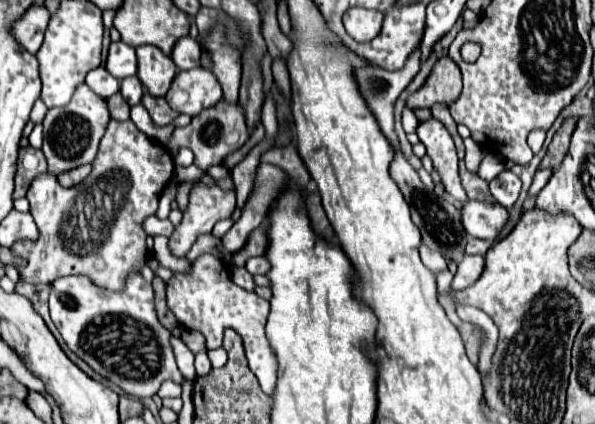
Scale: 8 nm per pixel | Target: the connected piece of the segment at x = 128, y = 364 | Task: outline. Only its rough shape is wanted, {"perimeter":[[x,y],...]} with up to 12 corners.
{"perimeter":[[88,277],[52,283],[68,349],[134,397],[178,385],[154,291]]}

